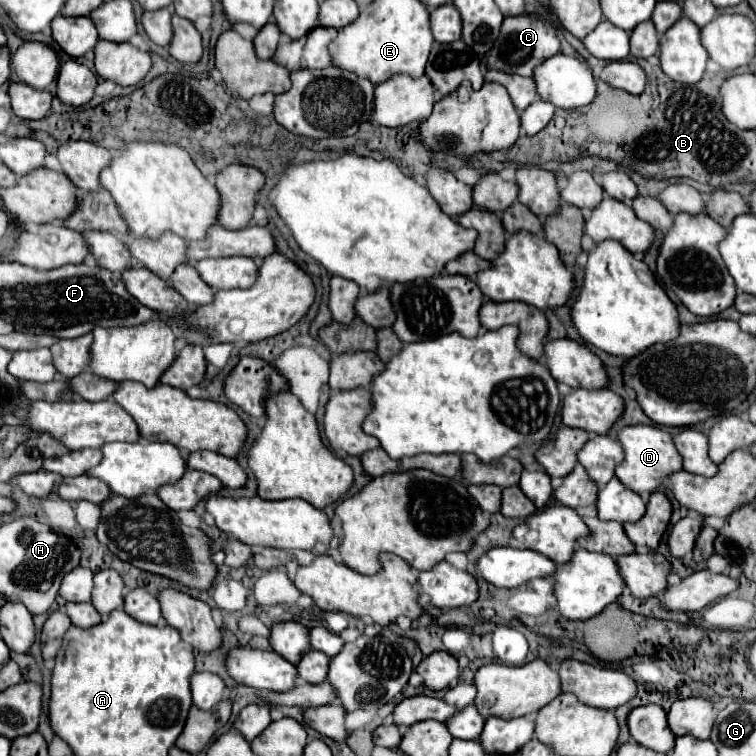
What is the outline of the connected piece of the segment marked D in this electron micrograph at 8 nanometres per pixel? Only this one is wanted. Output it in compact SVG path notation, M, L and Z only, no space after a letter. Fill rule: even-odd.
M635 425L635 427L625 427L623 431L619 431L617 439L623 445L625 461L615 469L615 475L627 489L631 489L637 495L651 495L657 487L667 483L671 473L677 473L683 469L683 457L675 449L675 443L669 431L663 431L653 425L651 427Z

